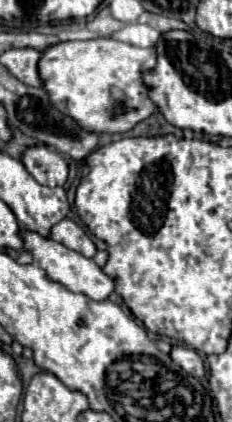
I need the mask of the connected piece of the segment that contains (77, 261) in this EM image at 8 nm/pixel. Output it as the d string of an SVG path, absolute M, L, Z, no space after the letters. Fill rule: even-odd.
M20 230L22 238L24 238L24 248L34 256L34 260L38 262L38 266L48 274L50 280L56 280L60 282L62 286L66 286L68 290L72 292L80 292L80 294L86 294L88 298L96 300L96 302L102 302L102 300L108 300L110 294L114 294L114 286L116 286L116 280L108 274L104 274L104 270L92 260L92 258L86 258L74 250L68 250L66 246L54 242L54 240L46 240L34 232L26 232L26 230Z

